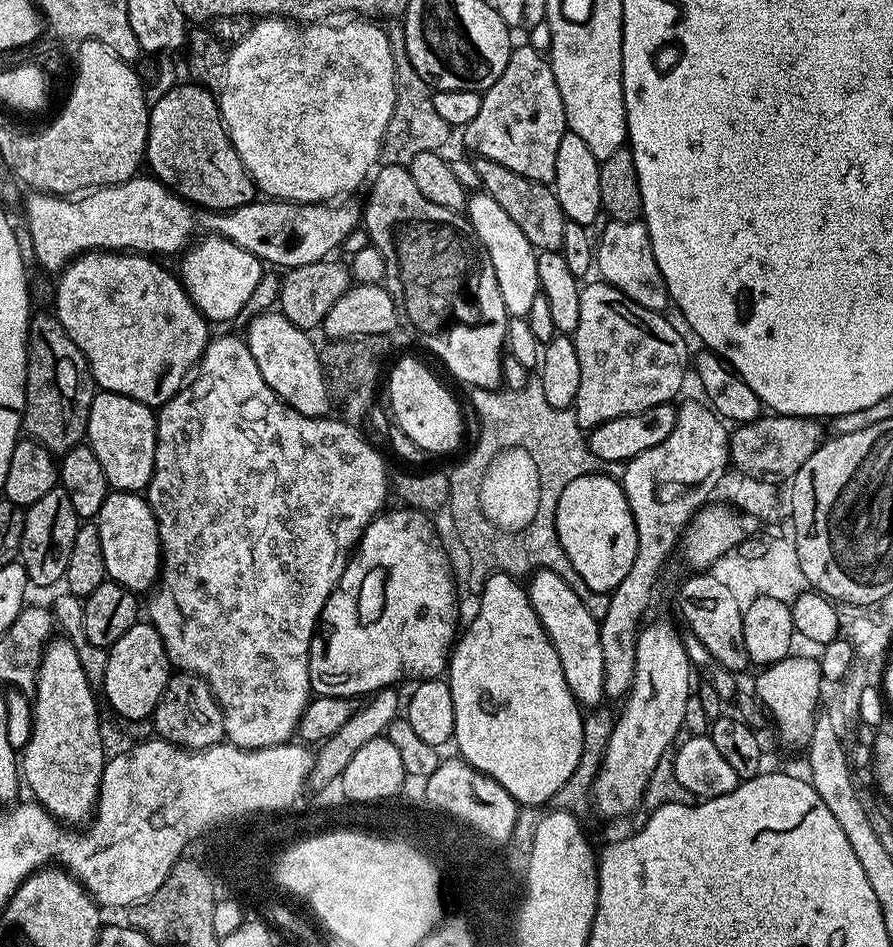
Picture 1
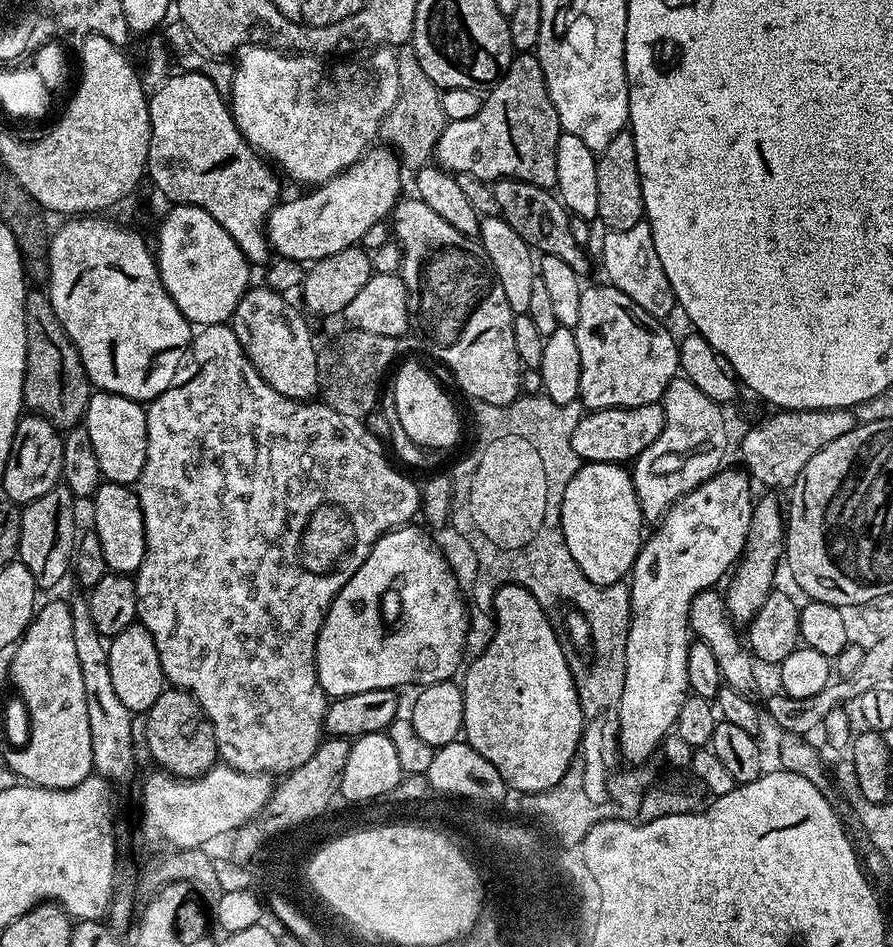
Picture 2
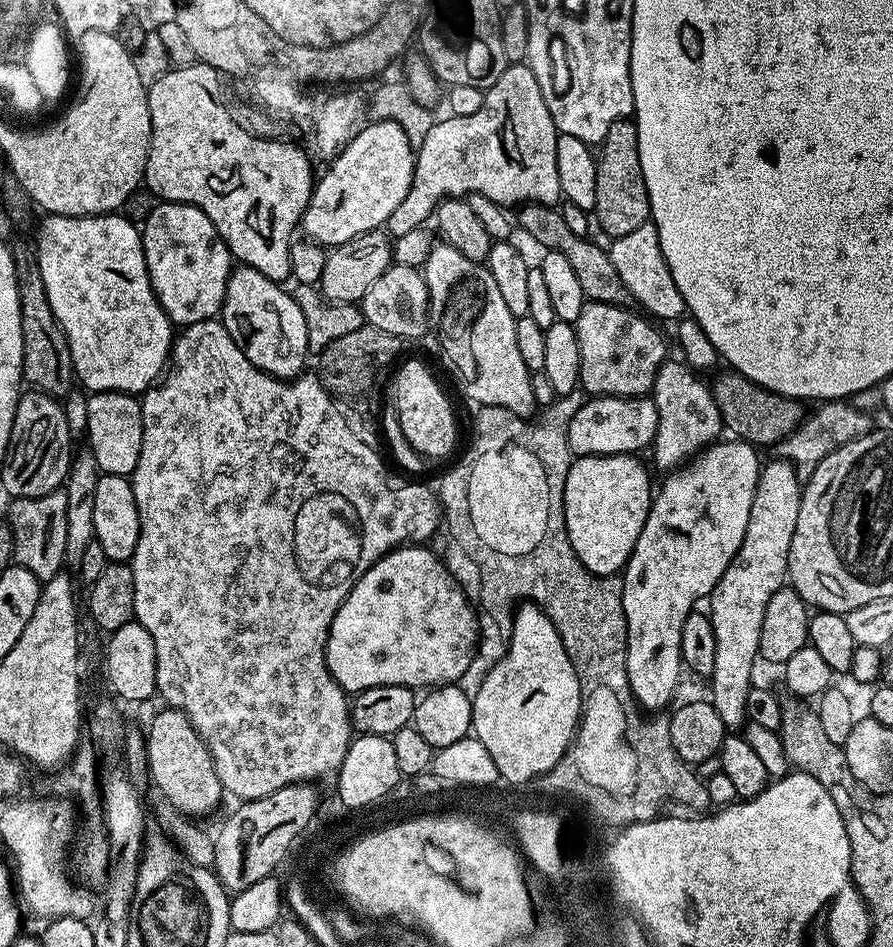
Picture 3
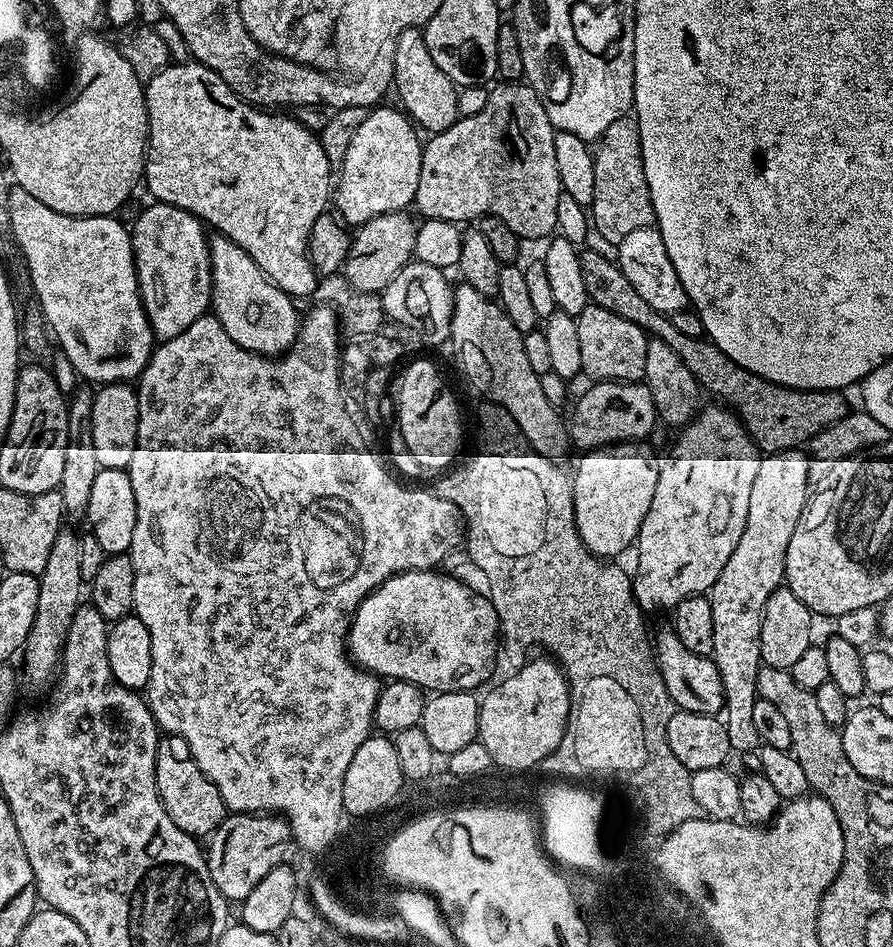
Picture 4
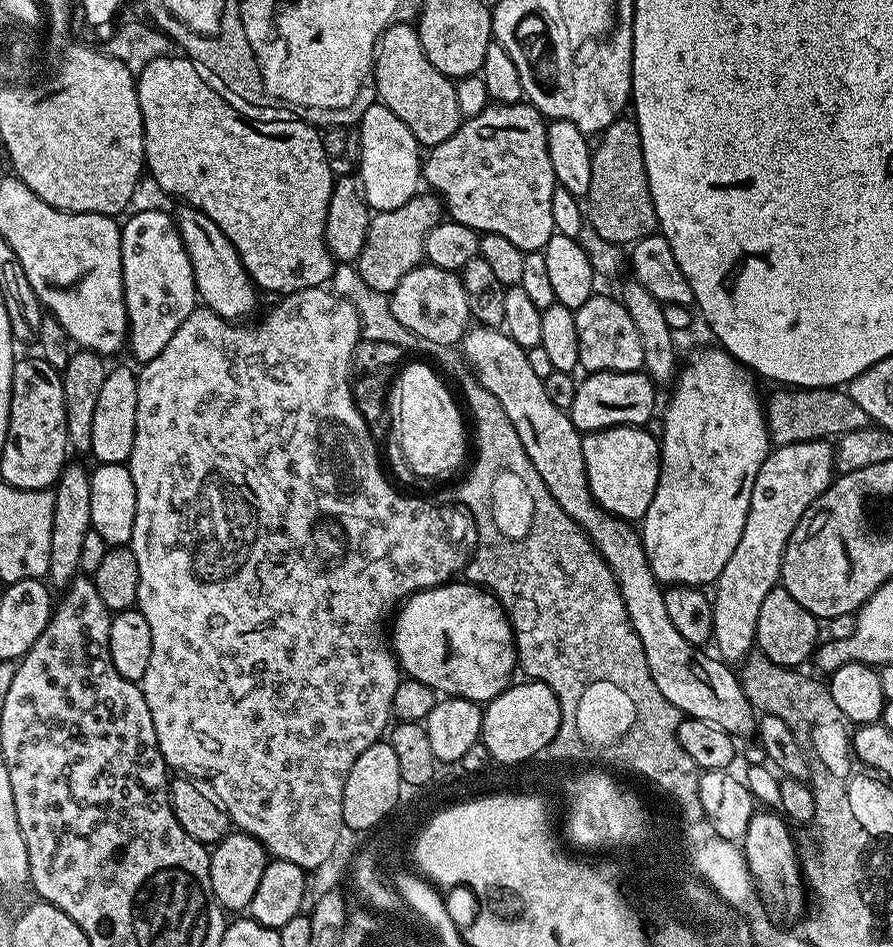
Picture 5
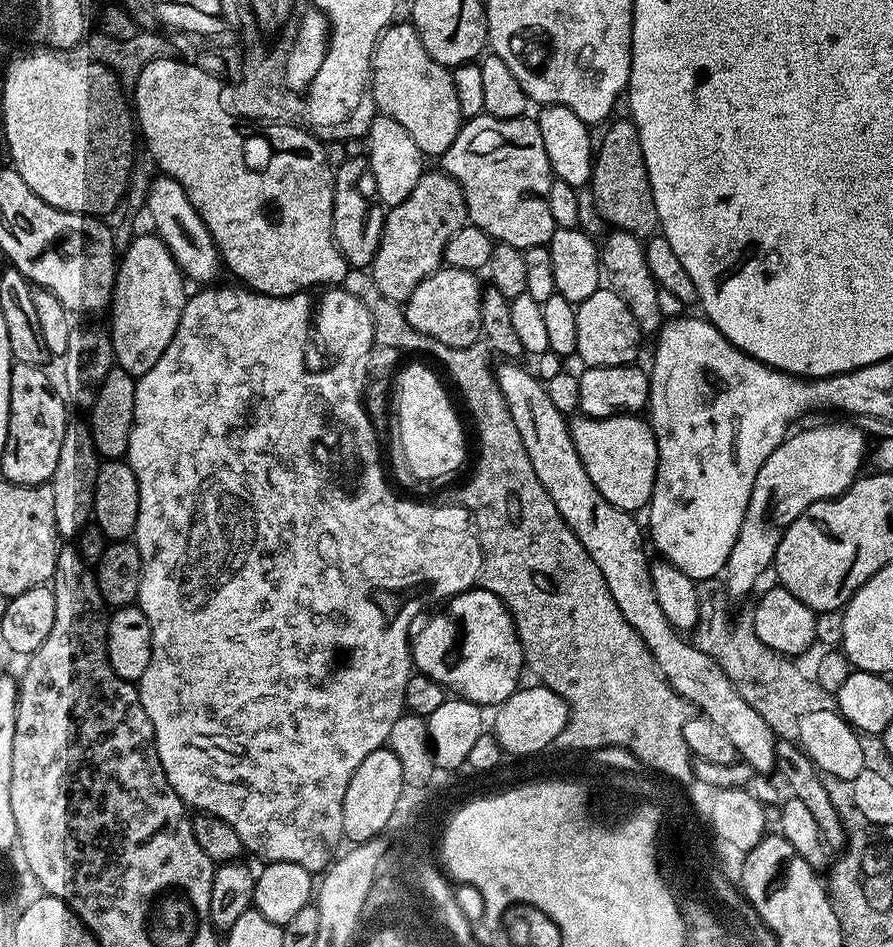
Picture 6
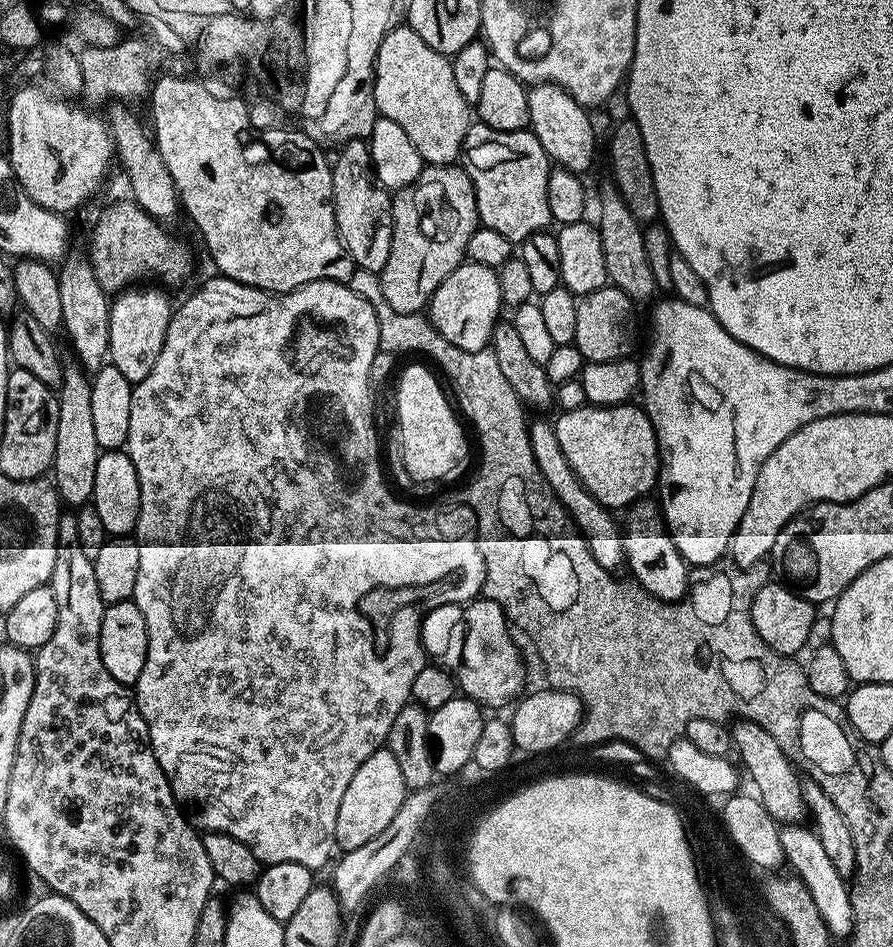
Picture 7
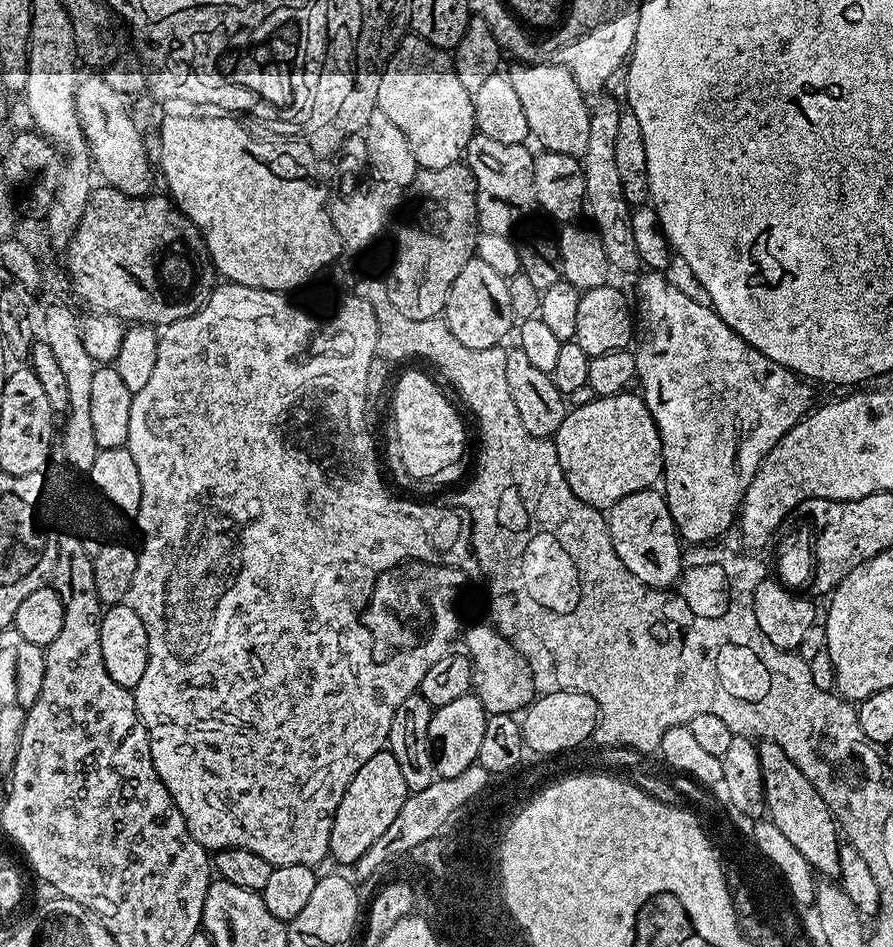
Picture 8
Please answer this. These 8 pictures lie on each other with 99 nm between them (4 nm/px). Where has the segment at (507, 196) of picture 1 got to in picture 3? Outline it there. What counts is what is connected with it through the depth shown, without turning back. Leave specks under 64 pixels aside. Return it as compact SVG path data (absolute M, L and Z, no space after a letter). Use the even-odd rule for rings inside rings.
M525 204L519 209L518 228L525 232L532 240L537 240L541 244L541 249L549 252L557 252L565 256L570 261L570 267L578 277L578 282L582 285L582 294L585 301L602 302L603 304L627 305L632 300L630 290L626 290L626 282L618 278L618 269L612 261L611 251L600 244L595 244L588 236L579 236L566 226L566 218L563 211L547 204Z

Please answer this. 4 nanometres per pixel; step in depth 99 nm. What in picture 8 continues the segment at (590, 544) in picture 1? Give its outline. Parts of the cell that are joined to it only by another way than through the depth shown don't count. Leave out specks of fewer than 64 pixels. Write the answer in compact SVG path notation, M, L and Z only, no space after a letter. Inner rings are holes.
M633 392L589 399L589 404L580 404L573 412L571 409L556 431L554 443L562 474L570 490L591 508L607 510L628 494L652 488L664 471L658 426L643 395Z

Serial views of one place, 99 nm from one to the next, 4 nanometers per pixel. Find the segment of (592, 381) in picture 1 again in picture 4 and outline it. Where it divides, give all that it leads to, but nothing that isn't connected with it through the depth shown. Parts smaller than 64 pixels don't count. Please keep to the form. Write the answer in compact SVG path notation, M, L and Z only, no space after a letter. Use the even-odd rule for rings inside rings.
M589 303L576 317L578 326L578 343L582 349L582 373L593 381L598 380L631 380L640 382L646 370L646 346L650 339L634 322L602 310L602 306Z

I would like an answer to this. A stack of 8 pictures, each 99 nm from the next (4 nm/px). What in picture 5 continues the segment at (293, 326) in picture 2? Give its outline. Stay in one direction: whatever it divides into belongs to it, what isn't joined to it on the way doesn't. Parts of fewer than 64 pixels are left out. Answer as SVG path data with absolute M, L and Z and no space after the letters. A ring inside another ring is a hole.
M191 206L180 207L184 208L174 212L174 219L176 229L180 231L180 237L186 246L186 254L190 254L190 266L194 266L194 282L199 303L223 320L243 321L248 318L244 316L250 315L256 308L258 289L242 266L238 250L234 250L230 238L226 238L226 234L218 230L216 223L206 218L206 214Z

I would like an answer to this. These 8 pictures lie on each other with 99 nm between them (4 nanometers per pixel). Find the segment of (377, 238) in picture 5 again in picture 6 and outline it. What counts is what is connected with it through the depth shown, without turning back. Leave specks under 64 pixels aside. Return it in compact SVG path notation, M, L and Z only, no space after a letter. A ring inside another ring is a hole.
M443 170L425 171L407 198L387 209L380 249L370 265L378 290L382 290L388 300L407 300L418 282L442 267L446 242L450 242L450 238L454 238L454 234L458 234L467 223L466 198L456 179Z

